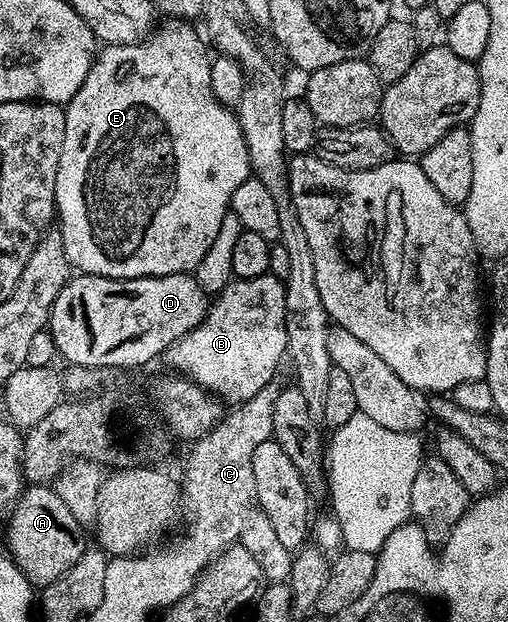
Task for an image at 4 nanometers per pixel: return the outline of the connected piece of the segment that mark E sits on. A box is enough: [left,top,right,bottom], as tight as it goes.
[55,18,252,280]

